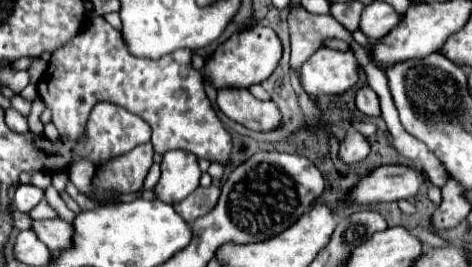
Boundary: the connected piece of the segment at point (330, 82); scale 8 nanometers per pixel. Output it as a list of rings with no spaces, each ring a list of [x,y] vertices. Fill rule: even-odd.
[[[317,49],[301,67],[301,83],[309,95],[337,95],[357,85],[361,67],[351,49]]]

